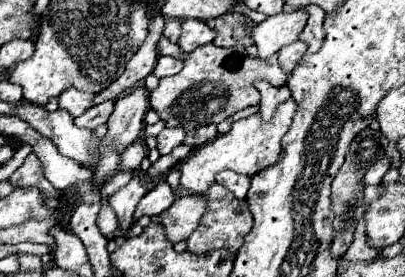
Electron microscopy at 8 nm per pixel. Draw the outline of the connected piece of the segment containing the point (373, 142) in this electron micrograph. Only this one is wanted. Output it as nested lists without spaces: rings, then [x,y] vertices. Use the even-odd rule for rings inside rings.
[[[365,128],[363,132],[359,132],[349,148],[349,154],[345,156],[345,162],[341,166],[341,170],[337,172],[333,184],[331,184],[331,208],[335,212],[335,220],[333,220],[333,244],[331,244],[331,254],[335,260],[341,260],[343,254],[347,252],[347,248],[353,242],[353,232],[357,222],[363,218],[365,214],[365,198],[363,198],[363,190],[365,184],[361,184],[367,168],[371,168],[371,164],[375,164],[375,160],[385,156],[385,148],[387,148],[387,138],[379,132],[379,130],[371,130]]]

